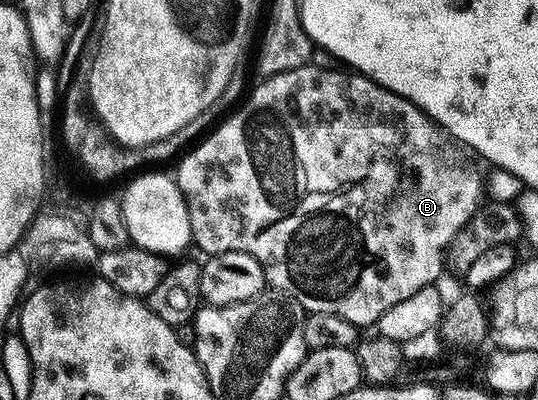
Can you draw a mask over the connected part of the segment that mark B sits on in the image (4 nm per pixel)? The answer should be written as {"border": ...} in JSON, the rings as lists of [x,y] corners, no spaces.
{"border":[[[316,65],[294,68],[290,72],[260,80],[253,88],[252,95],[250,90],[243,99],[244,107],[241,110],[233,109],[211,133],[201,137],[179,159],[180,167],[174,170],[174,177],[188,205],[195,249],[205,250],[208,256],[222,252],[246,252],[264,265],[265,283],[275,293],[298,300],[298,304],[302,304],[308,314],[330,312],[334,316],[342,316],[342,320],[350,320],[350,324],[357,328],[375,327],[386,308],[394,308],[394,304],[414,296],[418,288],[426,288],[441,281],[440,273],[446,270],[446,255],[452,247],[452,241],[462,232],[462,228],[466,228],[466,224],[480,211],[485,201],[486,163],[475,150],[469,150],[452,135],[441,130],[410,100],[382,88],[364,74],[349,72],[344,68],[327,70],[324,66]]]}

